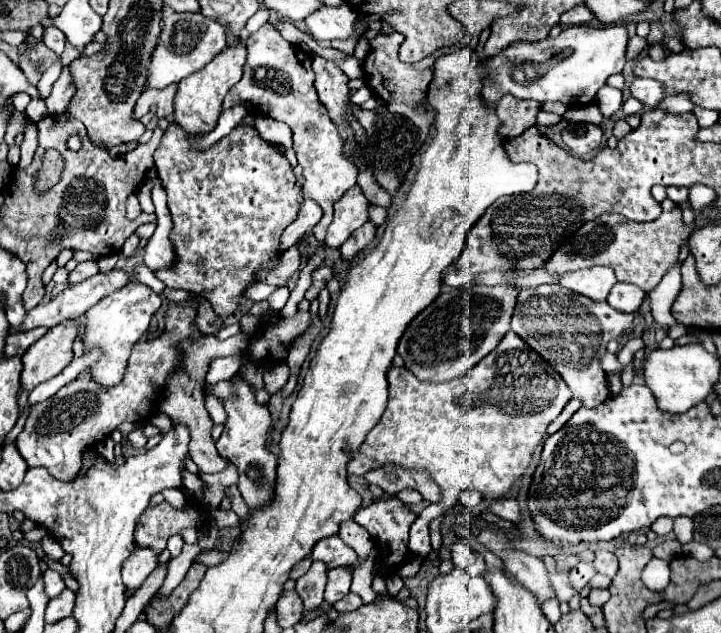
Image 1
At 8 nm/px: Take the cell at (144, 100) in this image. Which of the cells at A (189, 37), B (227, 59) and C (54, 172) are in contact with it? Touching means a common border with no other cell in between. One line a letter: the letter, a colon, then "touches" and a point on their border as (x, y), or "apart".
A: touches (161, 88)
B: touches (173, 99)
C: apart

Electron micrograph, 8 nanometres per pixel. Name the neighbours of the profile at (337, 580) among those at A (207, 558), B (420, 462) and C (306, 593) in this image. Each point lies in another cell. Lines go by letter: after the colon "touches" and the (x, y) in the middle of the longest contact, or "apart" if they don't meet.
A: apart
B: apart
C: touches (324, 586)

